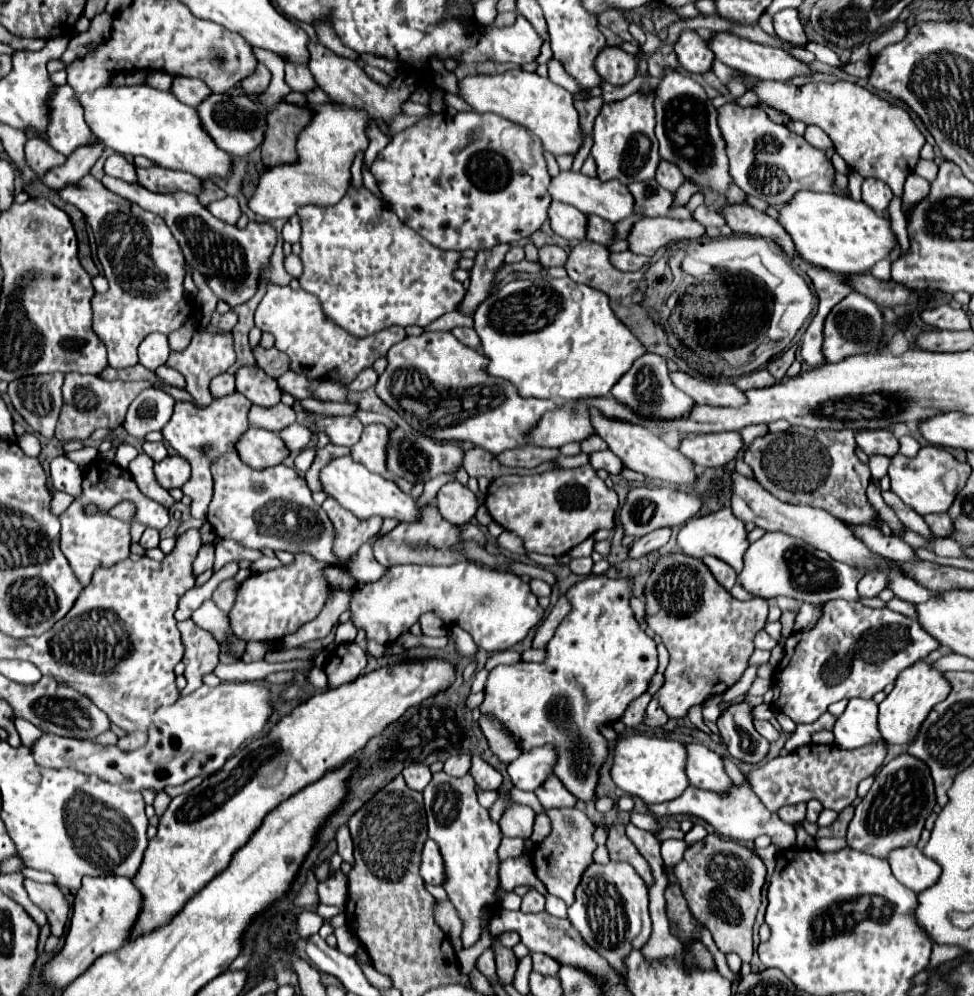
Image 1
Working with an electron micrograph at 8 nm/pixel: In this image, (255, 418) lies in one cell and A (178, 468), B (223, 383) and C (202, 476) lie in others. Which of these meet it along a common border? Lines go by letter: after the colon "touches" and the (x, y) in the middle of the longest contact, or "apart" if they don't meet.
A: apart
B: apart
C: touches (248, 414)

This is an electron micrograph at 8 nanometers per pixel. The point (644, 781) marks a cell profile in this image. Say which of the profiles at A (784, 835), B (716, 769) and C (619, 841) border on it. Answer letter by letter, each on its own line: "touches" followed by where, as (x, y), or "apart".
A: touches (668, 800)
B: touches (685, 765)
C: apart

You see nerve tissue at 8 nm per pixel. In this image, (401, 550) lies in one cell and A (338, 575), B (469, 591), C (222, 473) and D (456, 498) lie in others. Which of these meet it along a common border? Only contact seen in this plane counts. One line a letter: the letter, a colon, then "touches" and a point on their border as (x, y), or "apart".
A: apart
B: touches (426, 564)
C: touches (376, 558)
D: touches (442, 515)

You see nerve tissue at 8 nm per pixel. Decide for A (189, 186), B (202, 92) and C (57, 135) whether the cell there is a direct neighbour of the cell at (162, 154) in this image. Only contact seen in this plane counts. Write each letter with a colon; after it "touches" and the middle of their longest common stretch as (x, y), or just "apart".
A: touches (180, 171)
B: touches (181, 101)
C: touches (85, 119)

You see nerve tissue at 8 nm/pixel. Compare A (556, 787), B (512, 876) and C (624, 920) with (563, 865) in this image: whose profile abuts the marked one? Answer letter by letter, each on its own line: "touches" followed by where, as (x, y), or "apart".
A: touches (561, 807)
B: touches (535, 874)
C: touches (578, 884)

